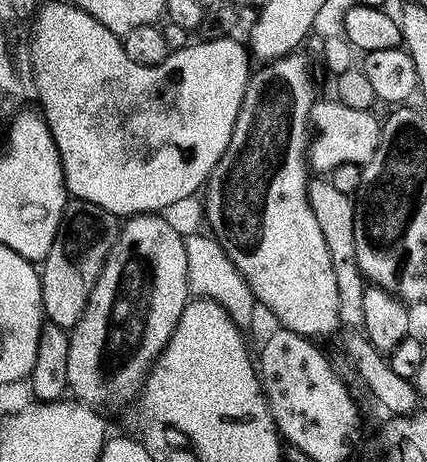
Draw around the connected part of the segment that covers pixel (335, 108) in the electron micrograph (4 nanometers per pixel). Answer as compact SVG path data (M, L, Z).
M334 100L316 101L311 109L309 123L309 141L307 143L307 160L310 169L316 175L326 175L341 164L353 164L362 167L373 156L379 143L380 119L374 118L371 110L349 108Z

